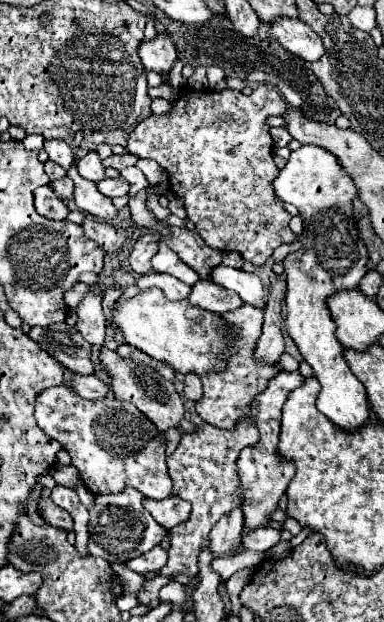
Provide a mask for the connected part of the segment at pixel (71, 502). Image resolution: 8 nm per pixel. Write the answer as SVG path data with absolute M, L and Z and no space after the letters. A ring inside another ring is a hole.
M55 486L53 492L51 492L51 500L73 516L73 520L75 520L75 528L73 530L77 534L75 548L81 556L89 556L87 552L87 528L85 528L87 526L87 508L79 502L75 490L63 488L63 486Z

